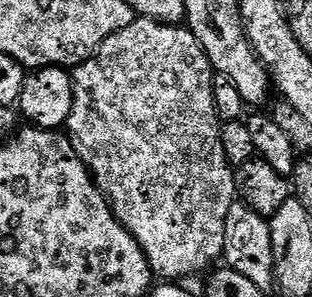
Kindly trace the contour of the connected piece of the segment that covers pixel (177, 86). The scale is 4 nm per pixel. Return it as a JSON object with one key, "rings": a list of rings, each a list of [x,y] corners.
{"rings":[[[145,17],[135,18],[128,29],[120,29],[100,45],[100,49],[85,63],[73,68],[74,100],[72,101],[72,113],[68,117],[65,130],[75,147],[76,153],[90,168],[90,173],[96,180],[99,189],[105,195],[110,207],[114,210],[115,217],[122,223],[139,243],[144,256],[150,262],[153,274],[162,281],[186,281],[189,275],[198,275],[205,267],[213,268],[222,250],[228,247],[228,211],[236,201],[234,189],[235,168],[230,165],[228,157],[224,153],[224,145],[221,144],[221,131],[223,124],[220,122],[214,108],[214,92],[212,79],[206,76],[206,71],[211,70],[210,63],[202,50],[195,50],[194,71],[189,67],[190,59],[178,40],[177,26],[168,23],[156,23],[153,19]]]}

